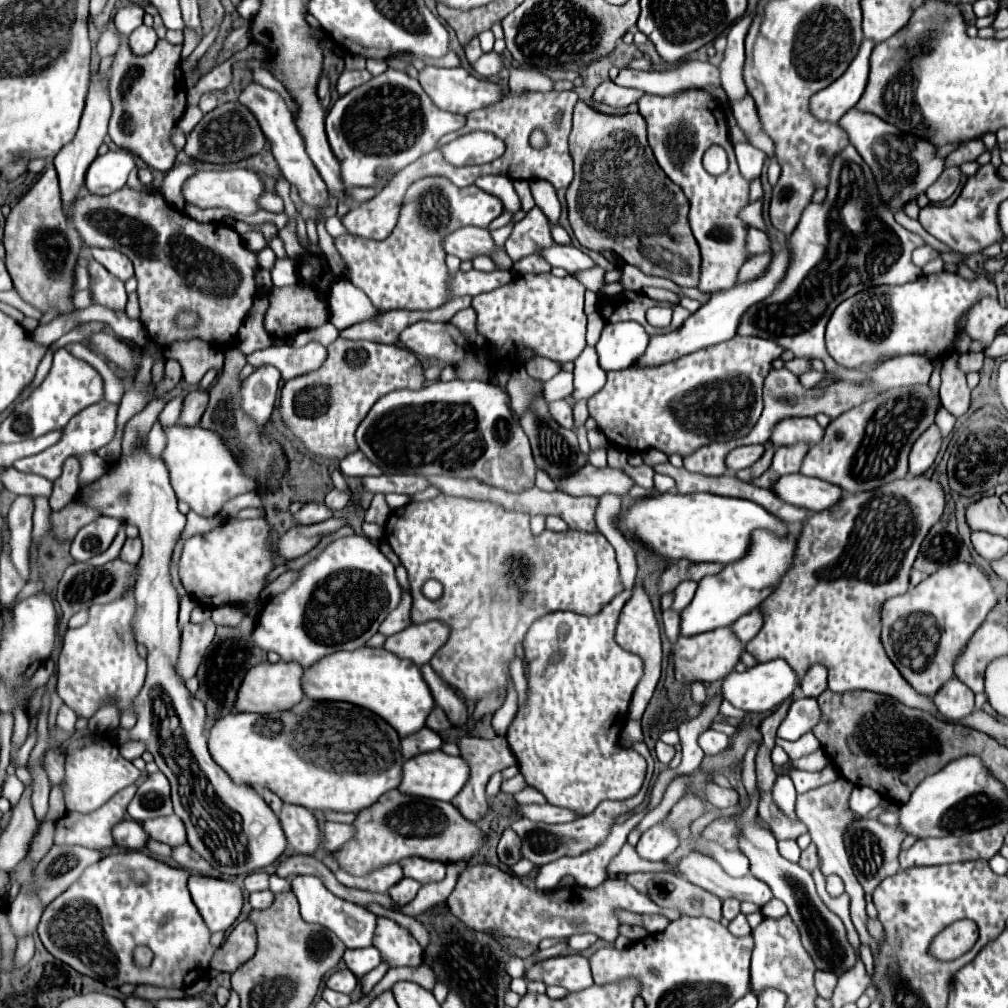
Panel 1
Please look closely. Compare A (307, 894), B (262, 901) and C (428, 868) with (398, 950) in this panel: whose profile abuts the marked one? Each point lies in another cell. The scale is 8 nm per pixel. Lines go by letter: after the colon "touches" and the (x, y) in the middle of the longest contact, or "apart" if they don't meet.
A: touches (375, 931)
B: apart
C: apart

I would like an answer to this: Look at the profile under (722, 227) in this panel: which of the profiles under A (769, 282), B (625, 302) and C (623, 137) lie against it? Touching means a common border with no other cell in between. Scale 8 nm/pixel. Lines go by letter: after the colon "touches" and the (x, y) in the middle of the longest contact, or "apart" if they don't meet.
A: touches (724, 289)
B: apart
C: touches (681, 190)

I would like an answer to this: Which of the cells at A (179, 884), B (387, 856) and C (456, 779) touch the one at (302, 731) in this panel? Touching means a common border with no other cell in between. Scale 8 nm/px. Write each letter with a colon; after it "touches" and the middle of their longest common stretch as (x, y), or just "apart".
A: apart
B: touches (377, 800)
C: touches (402, 774)

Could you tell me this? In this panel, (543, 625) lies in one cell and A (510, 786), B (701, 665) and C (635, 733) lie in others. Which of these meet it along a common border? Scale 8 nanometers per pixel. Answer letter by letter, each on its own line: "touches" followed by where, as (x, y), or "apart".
A: touches (525, 778)
B: apart
C: touches (623, 727)

